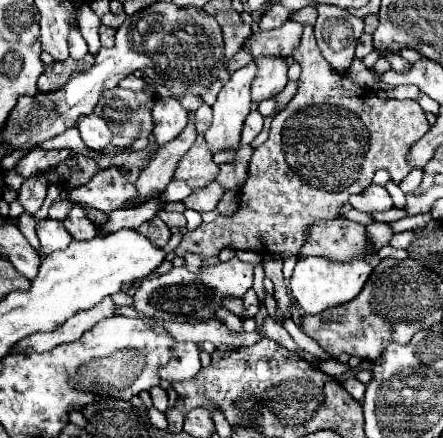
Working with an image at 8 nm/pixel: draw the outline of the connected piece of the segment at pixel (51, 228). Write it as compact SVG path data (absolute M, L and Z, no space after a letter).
M49 217L37 223L37 237L41 241L43 255L49 255L57 249L65 249L71 243L71 235L65 231L63 221L49 219Z

